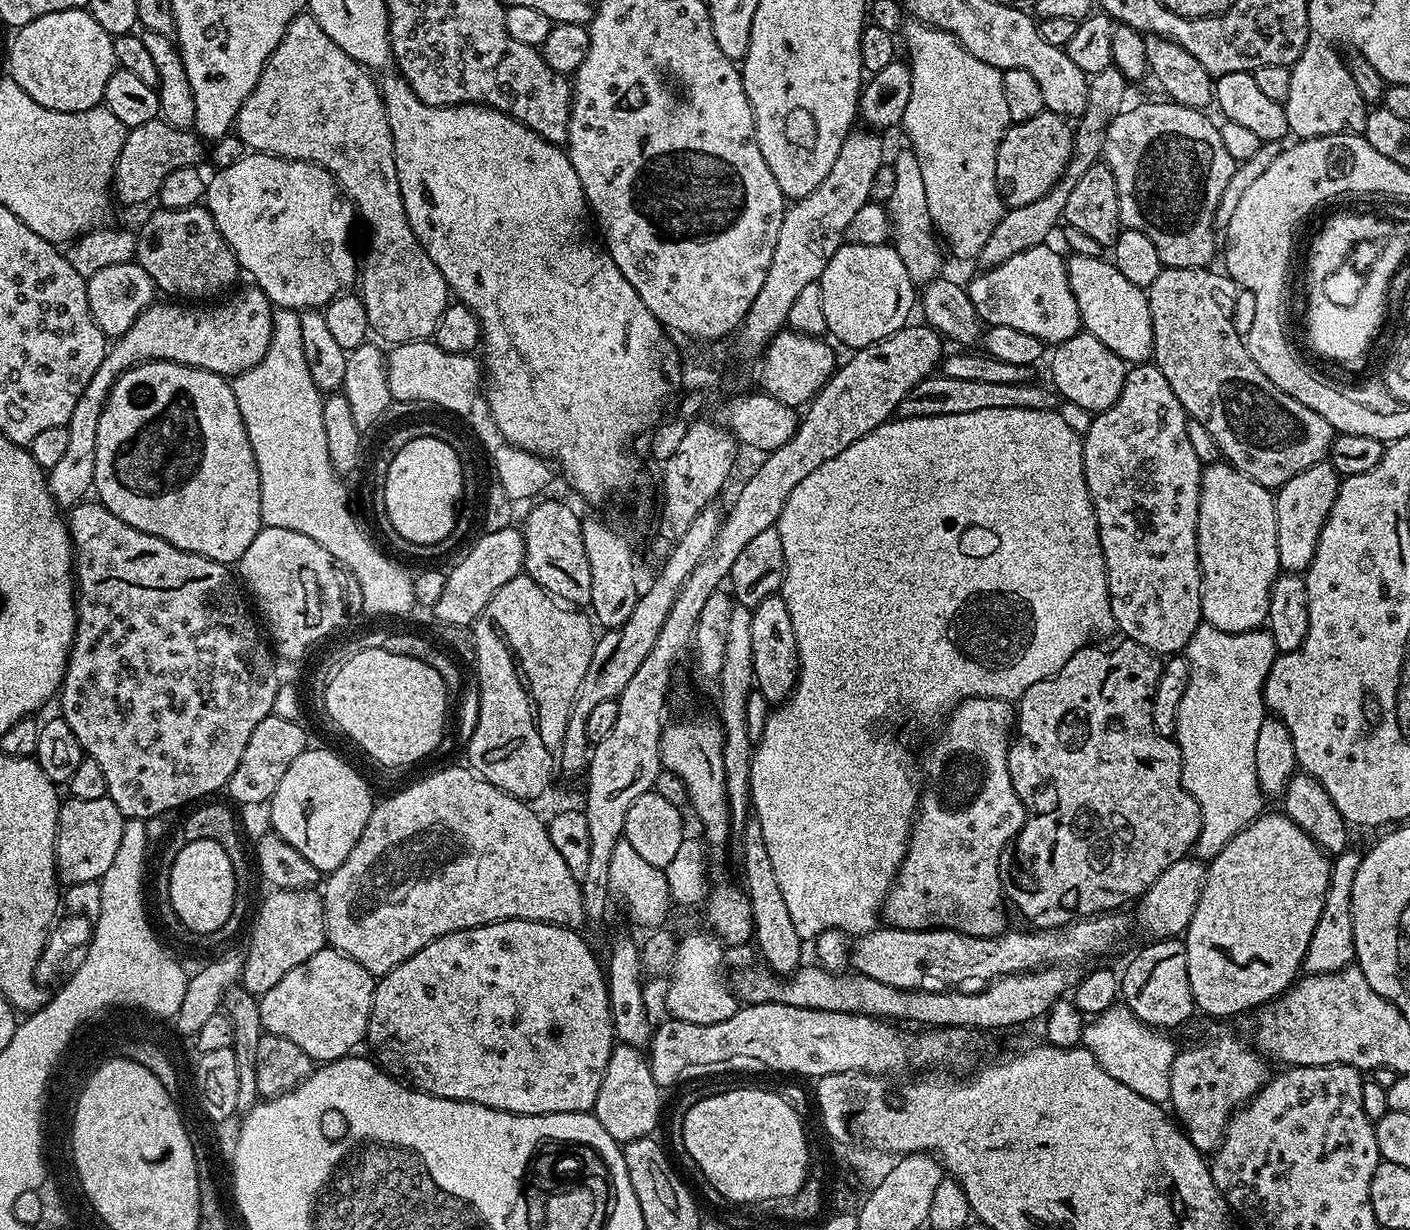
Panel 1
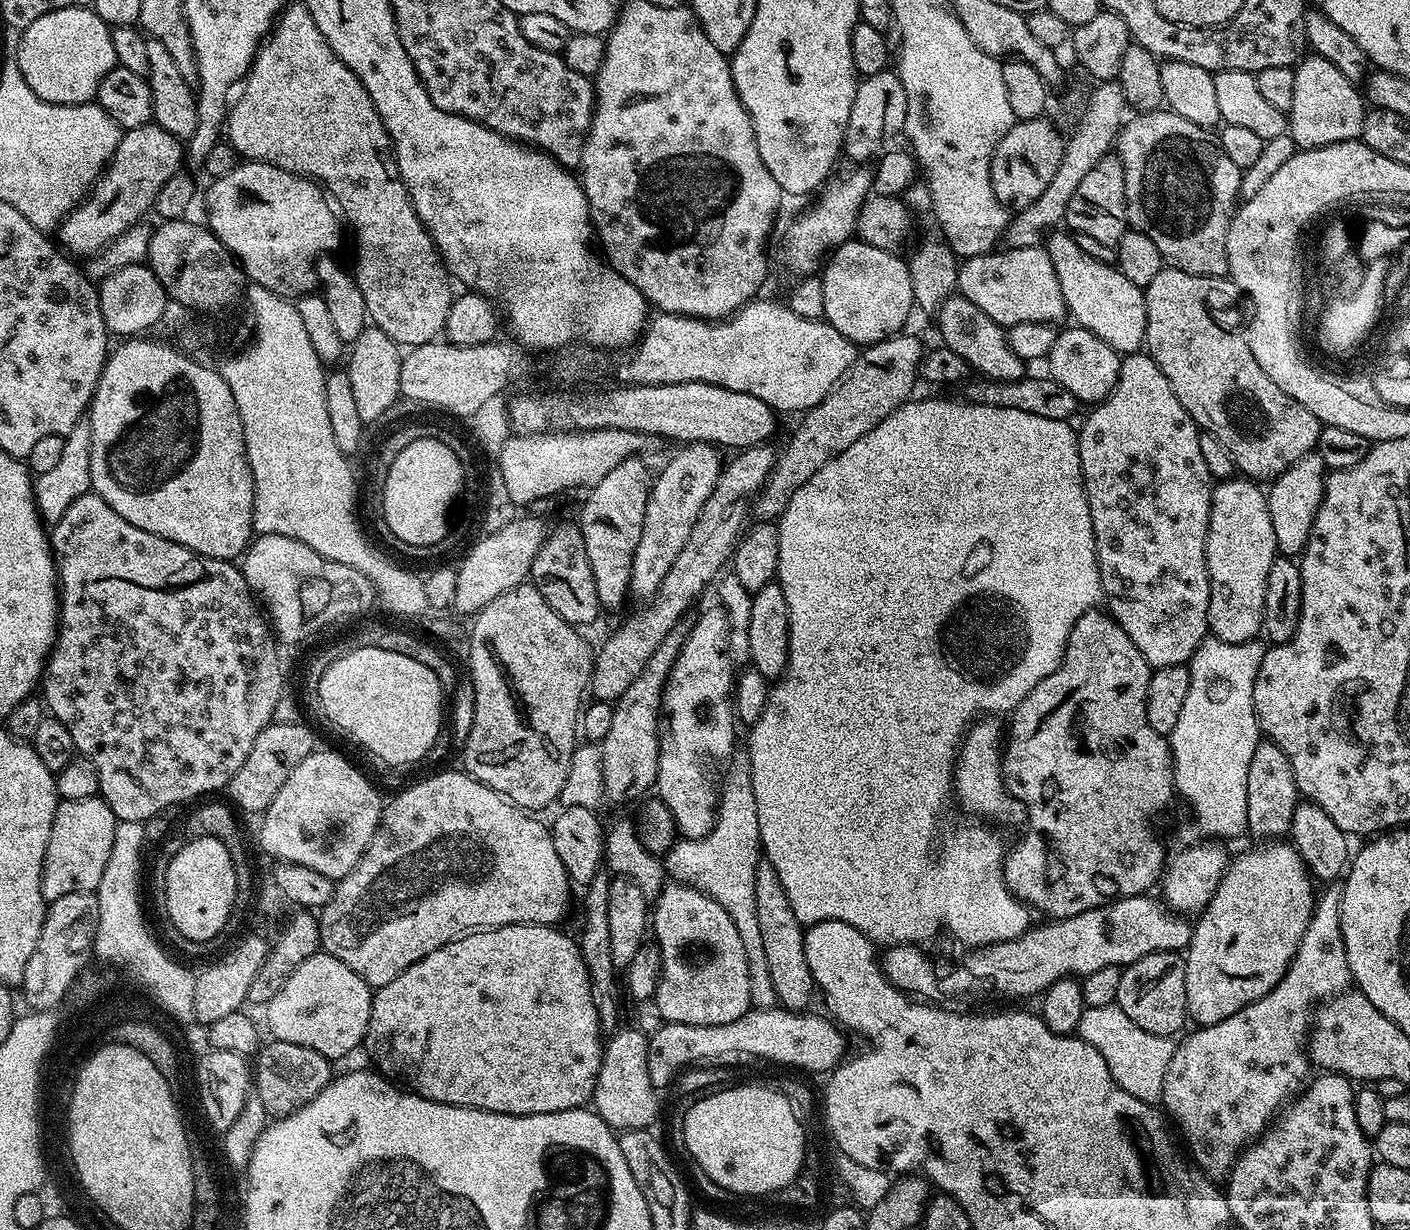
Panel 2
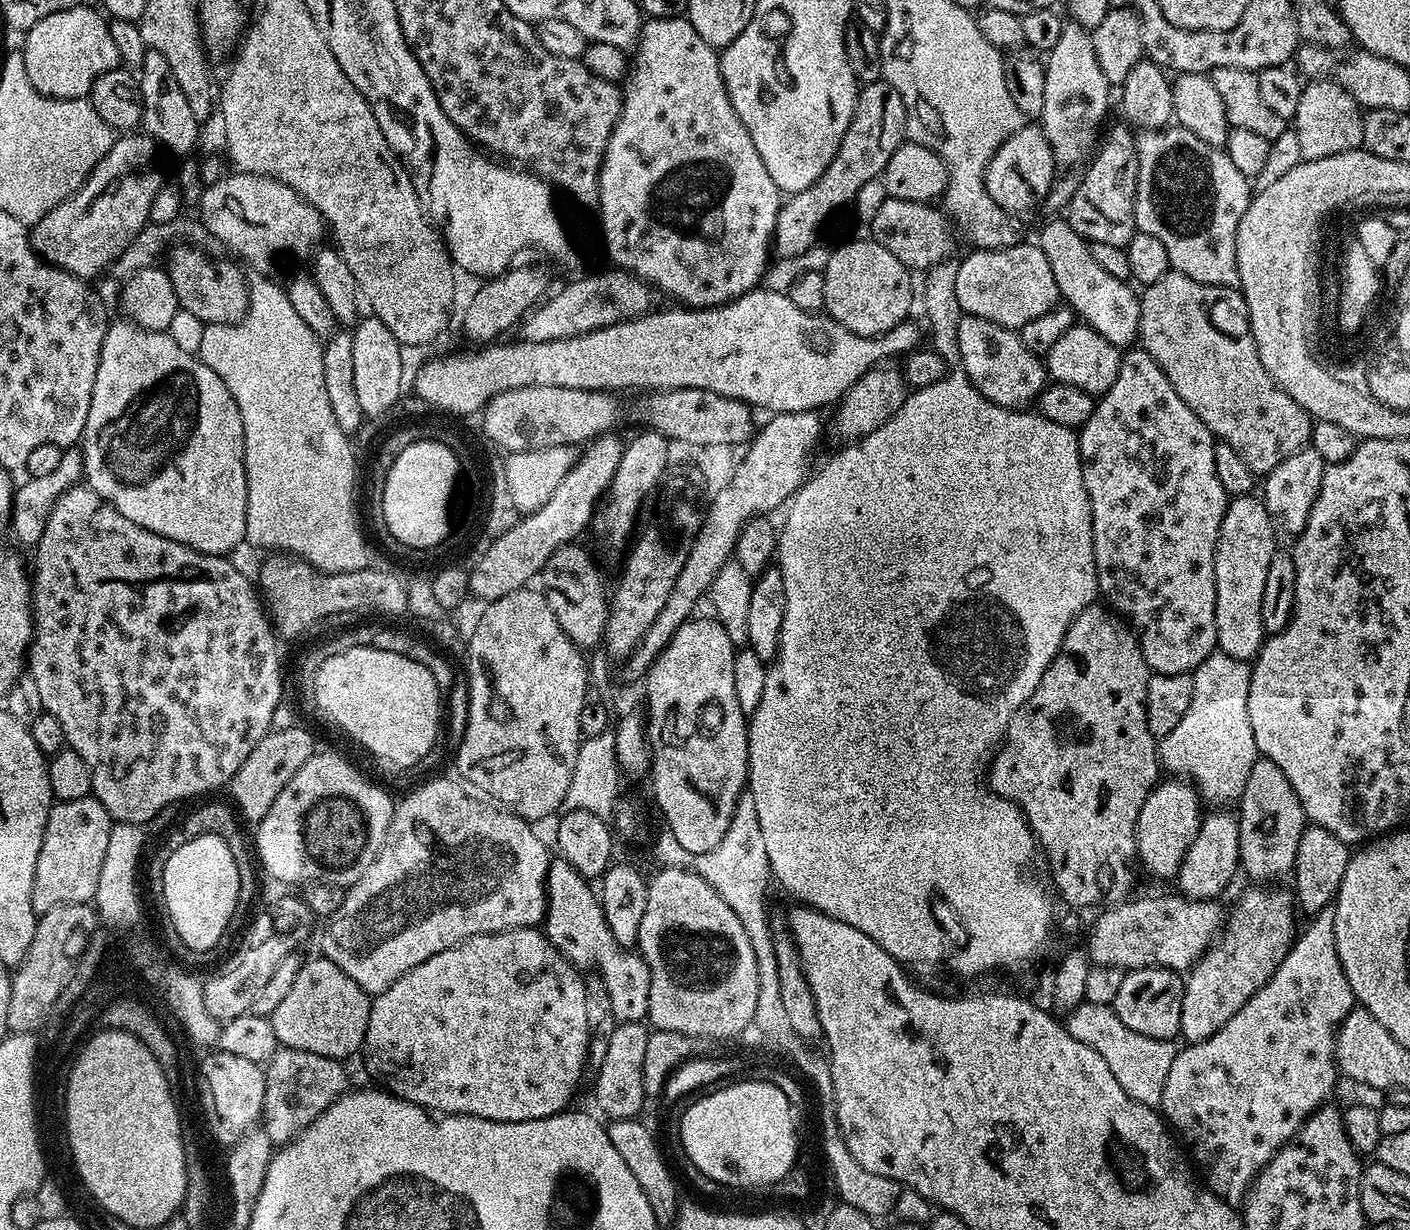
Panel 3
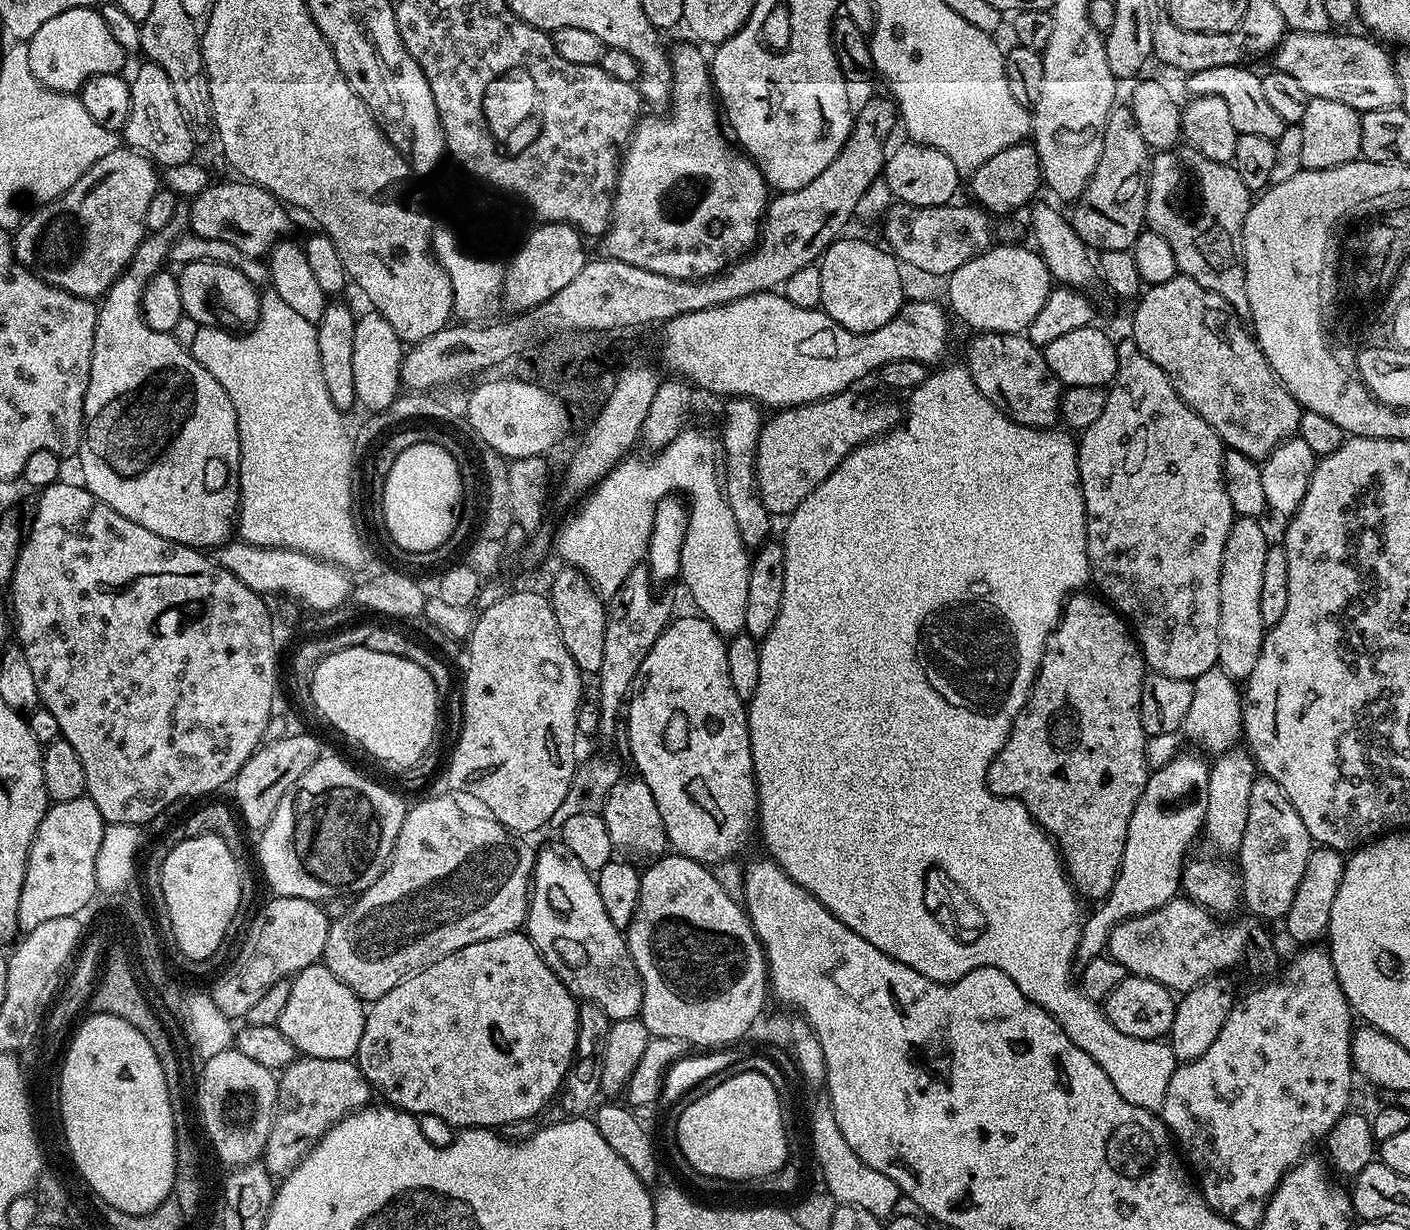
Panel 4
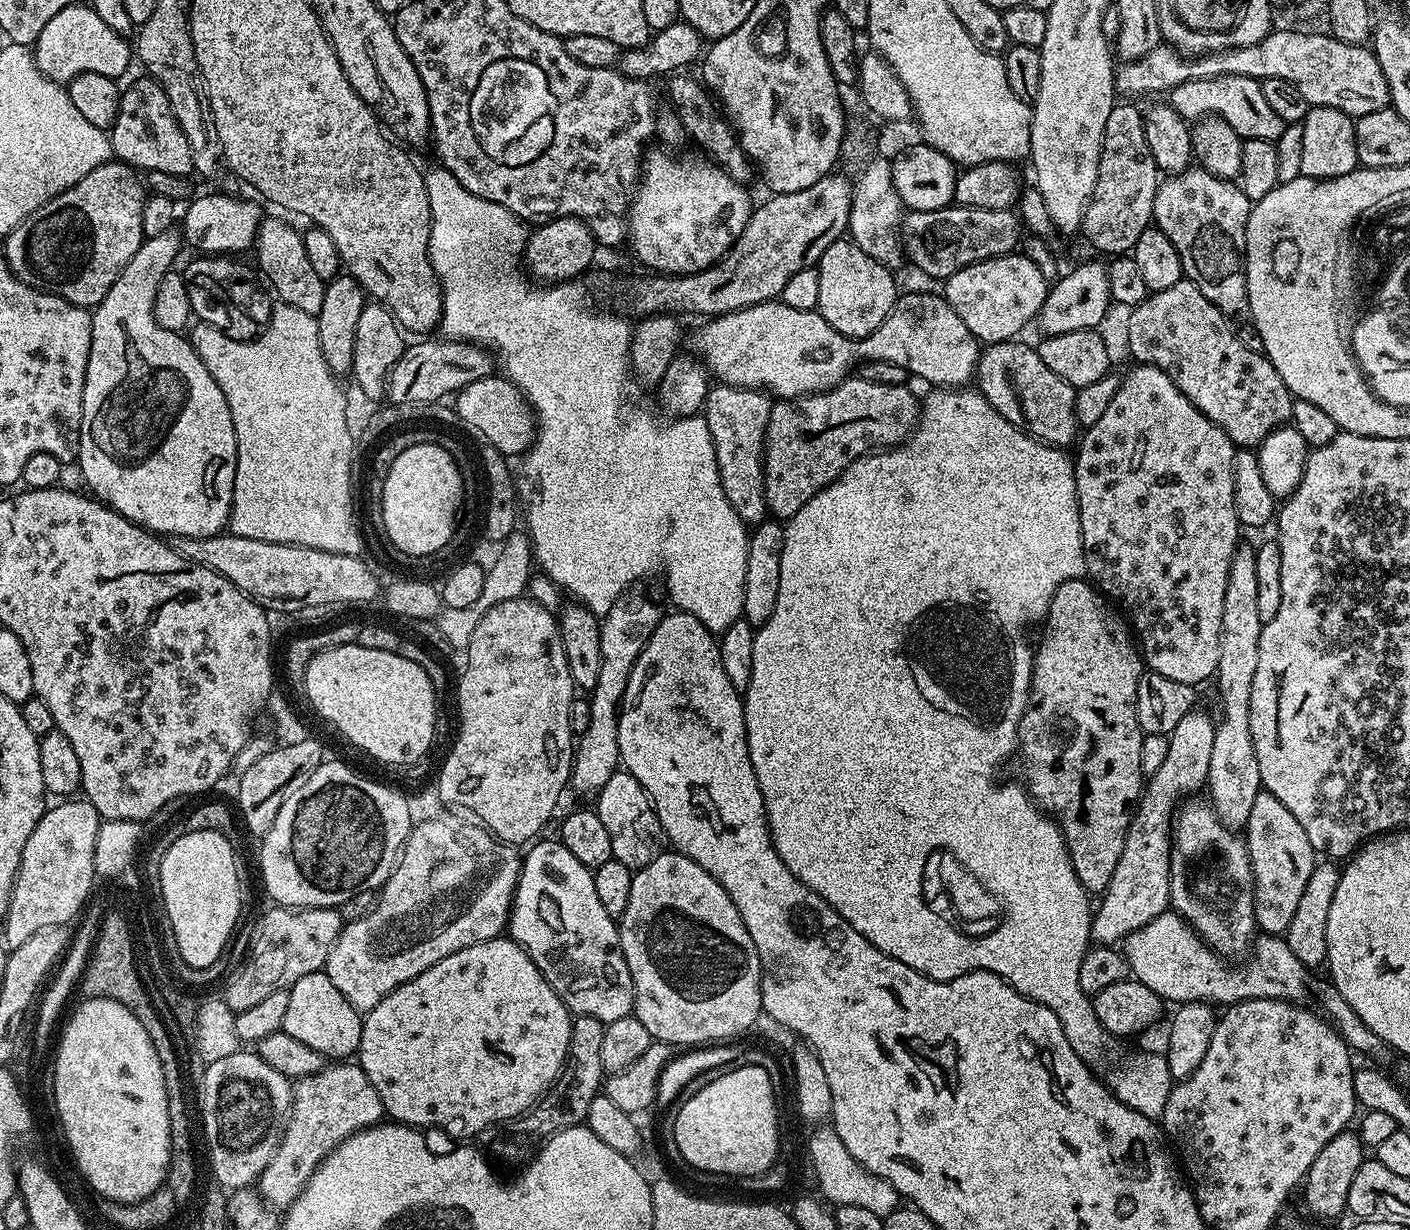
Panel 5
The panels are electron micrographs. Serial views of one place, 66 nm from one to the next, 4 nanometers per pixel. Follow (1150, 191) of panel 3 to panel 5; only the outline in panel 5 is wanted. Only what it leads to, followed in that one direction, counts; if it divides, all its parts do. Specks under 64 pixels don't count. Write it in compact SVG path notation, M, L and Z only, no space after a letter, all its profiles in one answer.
M1189 166L1185 172L1169 175L1159 181L1152 211L1155 227L1160 228L1162 234L1166 234L1166 238L1170 238L1170 242L1174 242L1178 250L1184 276L1192 280L1194 286L1198 286L1198 290L1202 290L1202 294L1206 294L1206 298L1214 302L1214 306L1218 306L1225 318L1245 325L1252 318L1244 273L1244 231L1252 213L1252 206L1253 201L1248 200L1246 194L1242 194L1239 183L1218 178L1205 168Z

